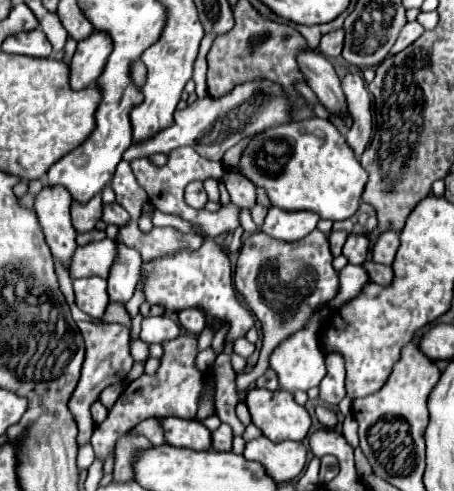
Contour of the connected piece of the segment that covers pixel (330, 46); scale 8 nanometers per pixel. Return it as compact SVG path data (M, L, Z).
M334 30L334 32L328 32L326 36L322 36L318 50L326 58L336 58L342 52L342 42L344 42L344 30Z

